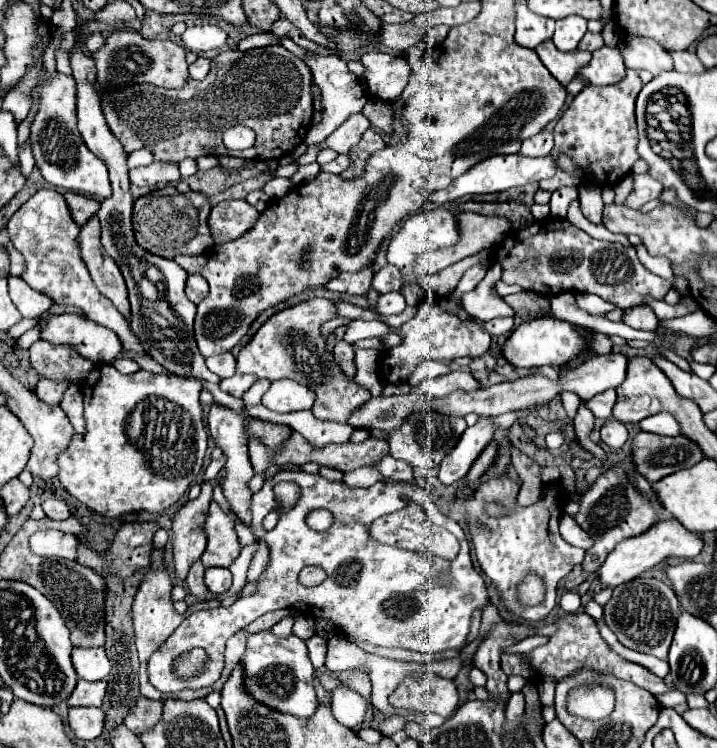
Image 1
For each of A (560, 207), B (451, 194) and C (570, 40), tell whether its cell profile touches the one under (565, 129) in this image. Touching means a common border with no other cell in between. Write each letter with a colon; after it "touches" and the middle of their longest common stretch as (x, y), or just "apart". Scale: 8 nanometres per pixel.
A: touches (564, 186)
B: touches (554, 170)
C: apart

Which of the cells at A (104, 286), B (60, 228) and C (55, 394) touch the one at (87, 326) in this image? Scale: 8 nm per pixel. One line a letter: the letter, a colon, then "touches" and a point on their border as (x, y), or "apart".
A: apart
B: touches (108, 329)
C: apart

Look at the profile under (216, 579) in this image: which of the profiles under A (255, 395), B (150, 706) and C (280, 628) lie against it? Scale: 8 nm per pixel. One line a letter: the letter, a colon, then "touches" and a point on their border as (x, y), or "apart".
A: apart
B: apart
C: apart

